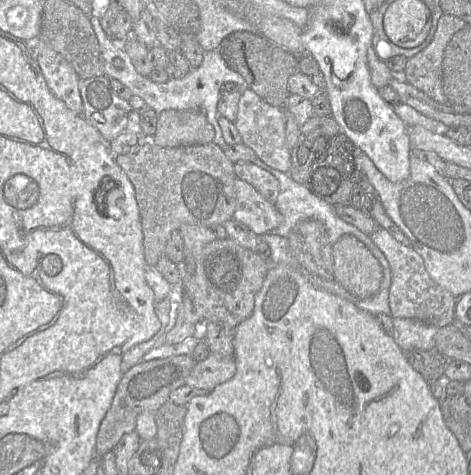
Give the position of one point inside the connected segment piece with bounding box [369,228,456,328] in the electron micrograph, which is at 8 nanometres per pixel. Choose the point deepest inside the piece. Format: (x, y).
(413, 294)

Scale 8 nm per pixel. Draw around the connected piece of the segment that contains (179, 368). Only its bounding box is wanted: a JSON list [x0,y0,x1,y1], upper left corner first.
[94,355,197,459]

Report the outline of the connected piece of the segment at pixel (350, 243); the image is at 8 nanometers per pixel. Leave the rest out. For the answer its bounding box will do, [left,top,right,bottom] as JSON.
[332,235,383,299]

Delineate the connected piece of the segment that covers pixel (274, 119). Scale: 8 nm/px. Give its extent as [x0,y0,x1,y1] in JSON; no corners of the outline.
[234,89,291,173]

